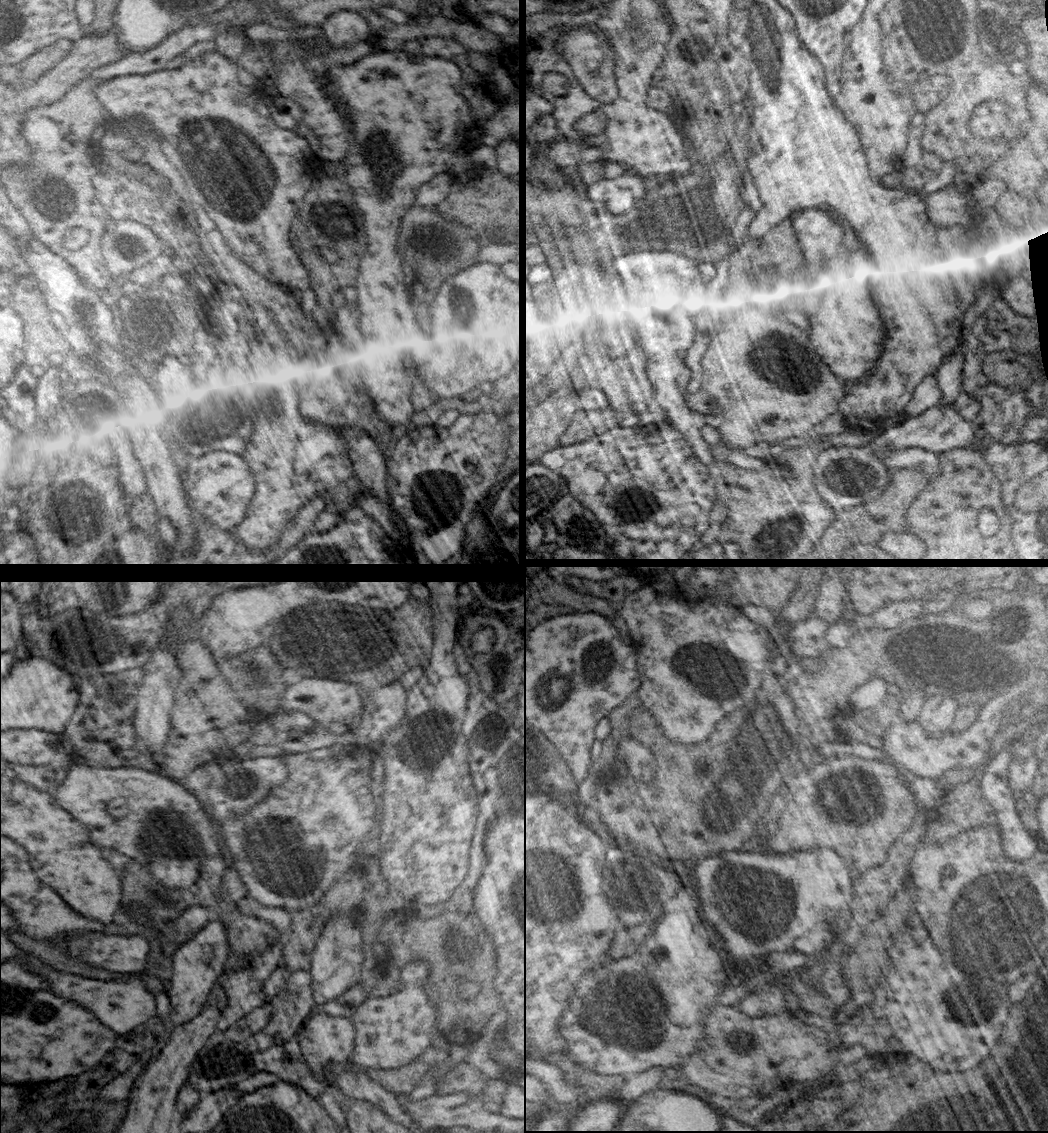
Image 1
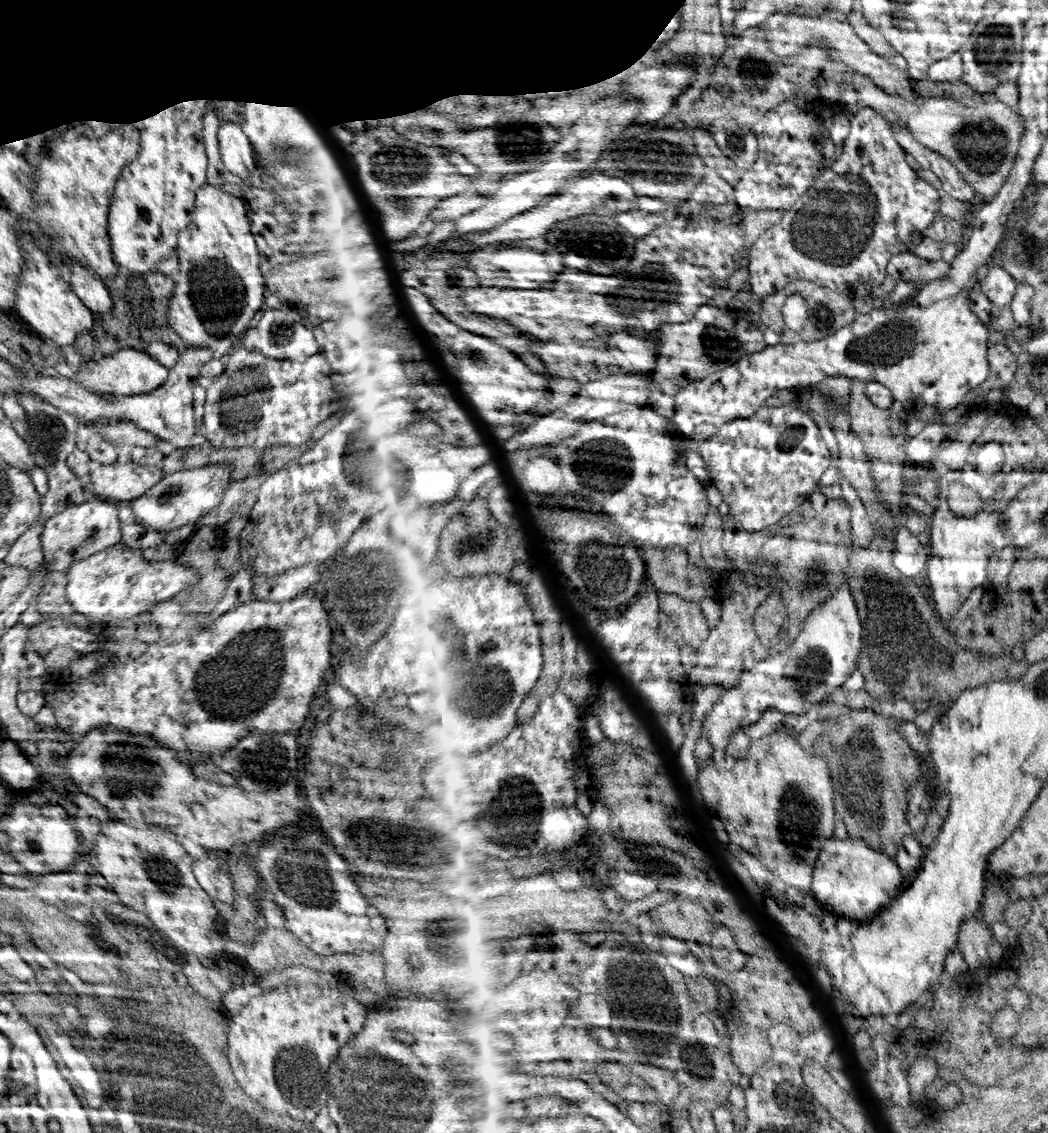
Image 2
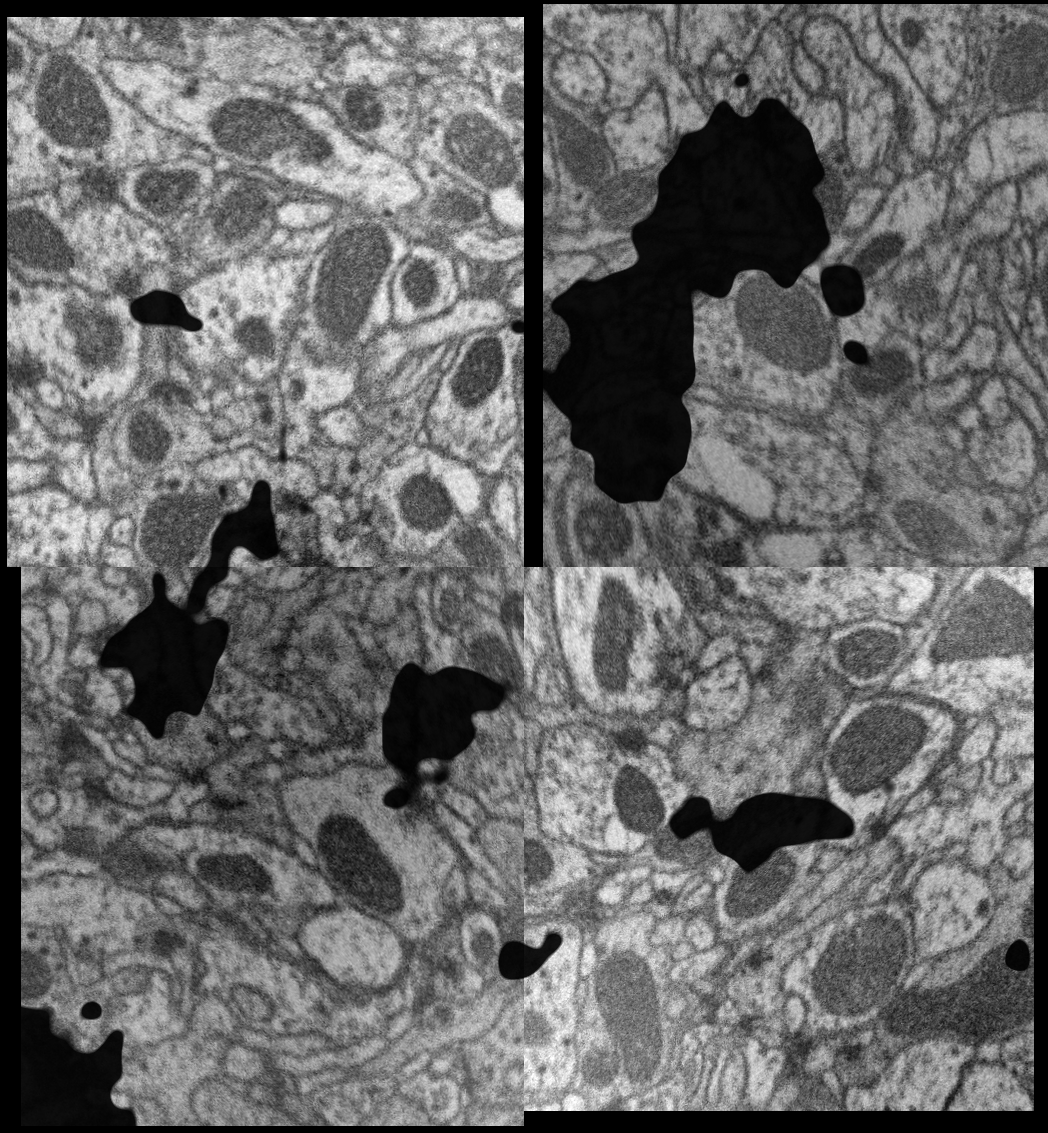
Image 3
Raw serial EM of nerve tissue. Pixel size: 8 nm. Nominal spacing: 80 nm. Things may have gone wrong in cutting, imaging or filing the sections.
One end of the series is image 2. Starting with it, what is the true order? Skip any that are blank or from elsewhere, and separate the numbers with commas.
2, 1, 3

